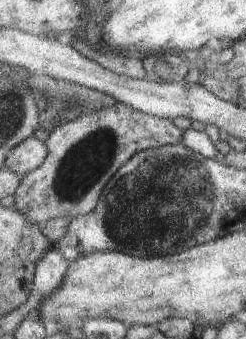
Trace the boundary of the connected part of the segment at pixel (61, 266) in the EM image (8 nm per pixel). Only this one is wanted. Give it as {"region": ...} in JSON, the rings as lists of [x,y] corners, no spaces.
{"region":[[[48,248],[35,270],[34,291],[44,298],[53,295],[64,282],[69,264],[70,261],[60,249]]]}

